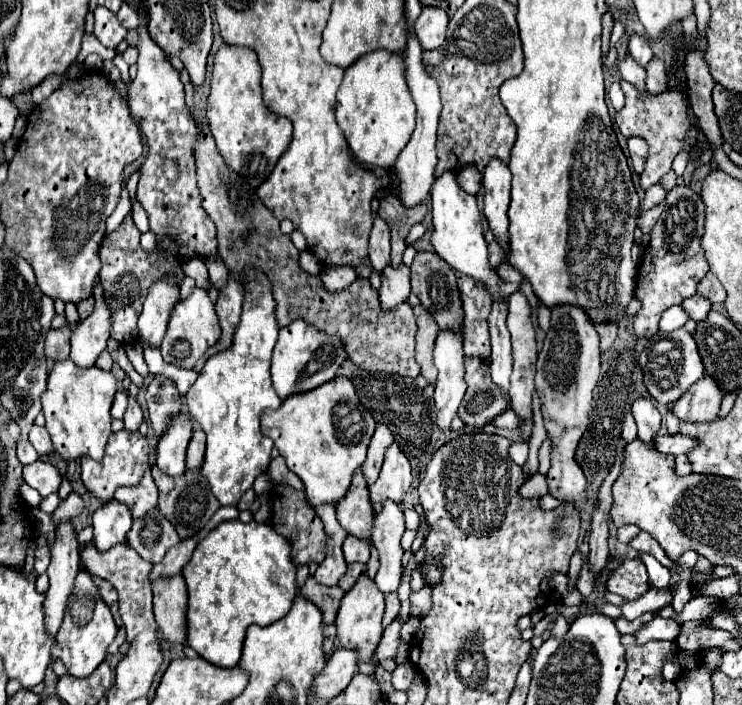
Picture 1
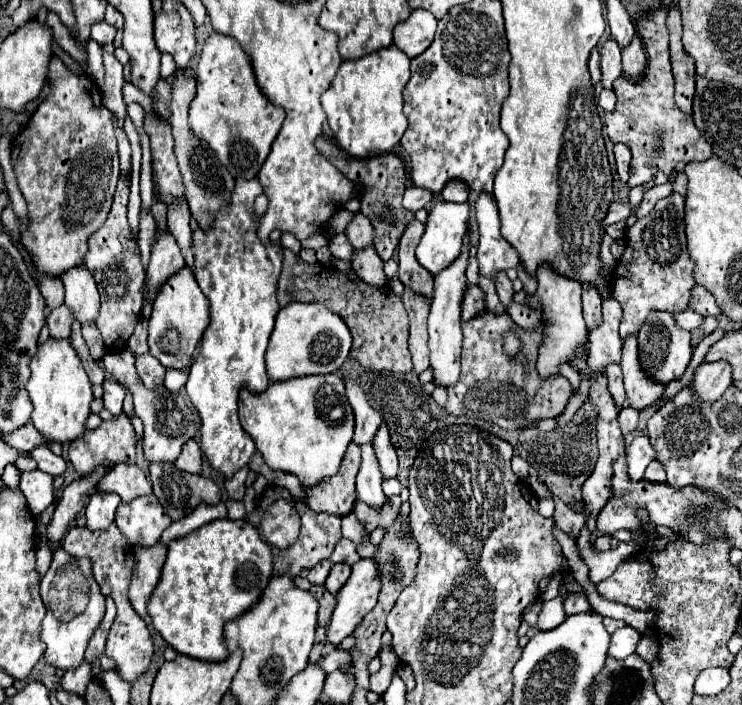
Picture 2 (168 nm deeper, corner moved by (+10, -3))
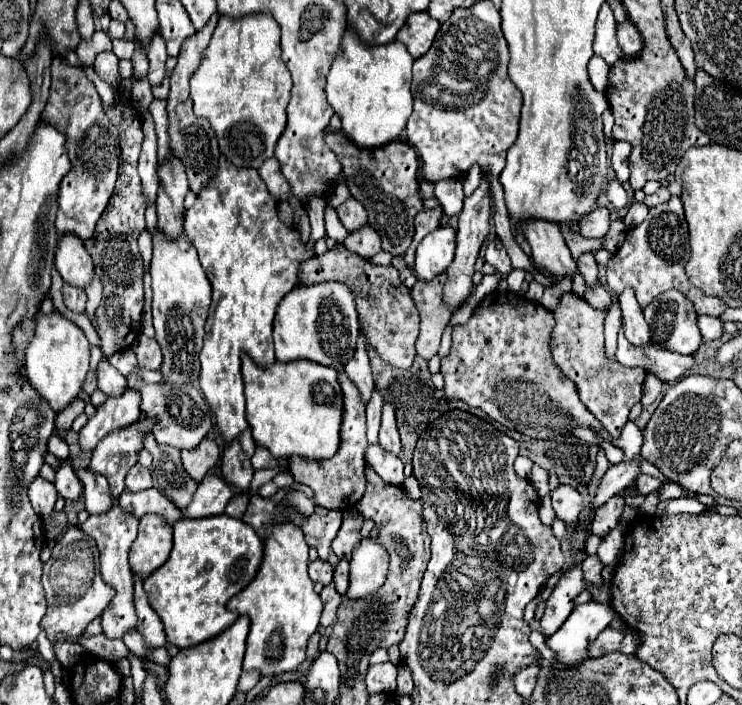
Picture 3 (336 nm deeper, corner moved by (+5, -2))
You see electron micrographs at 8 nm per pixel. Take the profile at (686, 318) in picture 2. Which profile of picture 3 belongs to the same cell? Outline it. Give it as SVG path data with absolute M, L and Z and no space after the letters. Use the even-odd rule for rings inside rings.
M699 315L697 317L697 325L699 331L705 339L717 339L723 335L723 323L717 317L707 317L707 315Z

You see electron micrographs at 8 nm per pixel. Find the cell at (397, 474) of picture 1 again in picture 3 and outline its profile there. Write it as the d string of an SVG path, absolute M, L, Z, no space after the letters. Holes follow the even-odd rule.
M389 403L383 405L383 417L381 417L381 431L379 431L379 445L393 453L399 455L401 451L401 441L399 441L399 431L397 431L397 423L395 423L395 411Z

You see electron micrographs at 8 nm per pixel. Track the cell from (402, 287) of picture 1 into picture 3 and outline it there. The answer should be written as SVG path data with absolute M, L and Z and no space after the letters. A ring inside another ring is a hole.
M365 225L365 227L359 229L359 231L349 233L347 239L343 241L343 245L345 245L351 253L355 253L355 255L359 255L359 257L363 257L363 259L367 259L367 261L381 251L381 239L379 239L377 231L373 231L369 225Z

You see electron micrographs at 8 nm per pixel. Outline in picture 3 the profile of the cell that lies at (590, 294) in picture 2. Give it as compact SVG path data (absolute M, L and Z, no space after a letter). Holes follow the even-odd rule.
M585 253L577 259L577 265L579 265L579 271L587 283L587 287L595 287L597 285L597 263L593 259L591 253Z

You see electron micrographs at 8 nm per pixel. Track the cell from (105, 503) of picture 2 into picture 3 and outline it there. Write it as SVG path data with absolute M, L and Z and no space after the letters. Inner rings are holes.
M83 473L81 481L85 485L85 509L89 515L103 515L115 505L115 499L109 495L109 483L103 475Z

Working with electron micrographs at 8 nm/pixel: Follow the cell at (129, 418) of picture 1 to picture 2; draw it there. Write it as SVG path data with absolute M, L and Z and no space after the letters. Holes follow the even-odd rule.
M104 380L104 382L102 382L102 388L104 388L104 394L102 394L104 408L106 408L110 414L122 414L122 400L124 400L124 396L126 396L124 386L120 386L120 384L114 382L114 380Z

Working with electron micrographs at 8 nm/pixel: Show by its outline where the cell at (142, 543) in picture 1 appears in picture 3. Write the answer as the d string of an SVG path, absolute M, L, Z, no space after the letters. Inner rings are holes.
M151 487L147 491L139 491L139 493L125 493L123 491L117 505L125 513L129 513L137 519L141 519L147 513L161 515L165 519L165 523L169 523L169 525L173 525L175 521L181 519L181 511L155 487Z

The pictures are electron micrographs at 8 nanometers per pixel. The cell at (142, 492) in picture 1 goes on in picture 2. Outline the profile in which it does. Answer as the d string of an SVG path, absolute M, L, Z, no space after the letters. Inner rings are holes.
M116 464L116 468L112 468L104 476L104 480L100 480L98 490L116 492L122 502L130 502L136 496L152 494L150 480L138 464Z

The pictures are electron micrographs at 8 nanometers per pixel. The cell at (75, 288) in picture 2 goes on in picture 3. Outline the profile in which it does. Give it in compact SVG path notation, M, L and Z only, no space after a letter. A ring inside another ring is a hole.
M65 235L59 239L59 247L55 253L55 267L65 283L81 289L85 289L91 283L95 273L93 261L85 251L85 245L81 243L81 239L73 235Z

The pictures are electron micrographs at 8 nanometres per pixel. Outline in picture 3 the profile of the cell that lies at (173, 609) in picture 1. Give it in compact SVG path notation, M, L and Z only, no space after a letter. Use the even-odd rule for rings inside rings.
M145 515L139 521L139 535L131 547L131 571L143 581L161 567L171 553L171 527L159 515Z

